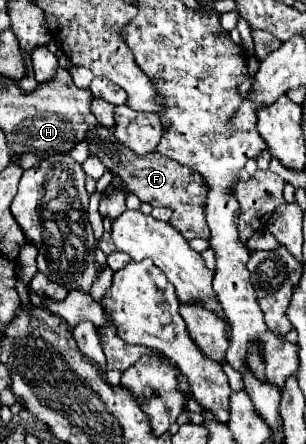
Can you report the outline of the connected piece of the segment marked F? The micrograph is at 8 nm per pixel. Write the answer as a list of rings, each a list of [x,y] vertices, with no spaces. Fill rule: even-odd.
[[[95,125],[87,131],[85,141],[89,143],[89,153],[99,157],[101,163],[123,181],[123,185],[135,193],[141,201],[151,203],[153,207],[171,207],[173,209],[173,227],[189,241],[195,237],[209,239],[209,229],[203,217],[203,201],[207,195],[207,185],[203,185],[203,177],[193,173],[193,169],[175,163],[173,159],[161,155],[159,151],[147,155],[135,155],[129,147],[115,139],[113,127]],[[197,183],[197,191],[191,191],[189,185]]]

